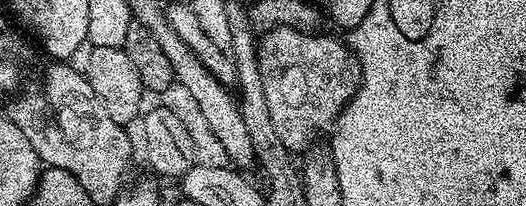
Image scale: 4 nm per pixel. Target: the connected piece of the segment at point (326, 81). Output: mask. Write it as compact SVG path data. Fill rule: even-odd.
M271 27L257 43L260 82L264 82L264 102L268 102L272 130L292 154L309 149L310 139L317 132L333 129L342 108L357 94L362 80L360 62L345 39L314 35L318 34Z

